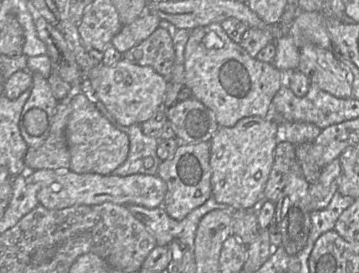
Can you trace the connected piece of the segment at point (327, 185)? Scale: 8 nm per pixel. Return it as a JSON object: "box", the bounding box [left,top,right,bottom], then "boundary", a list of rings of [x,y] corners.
{"box":[309,158,341,211],"boundary":[[[339,158],[334,159],[321,171],[319,178],[309,187],[309,211],[325,209],[338,191],[341,174]]]}

